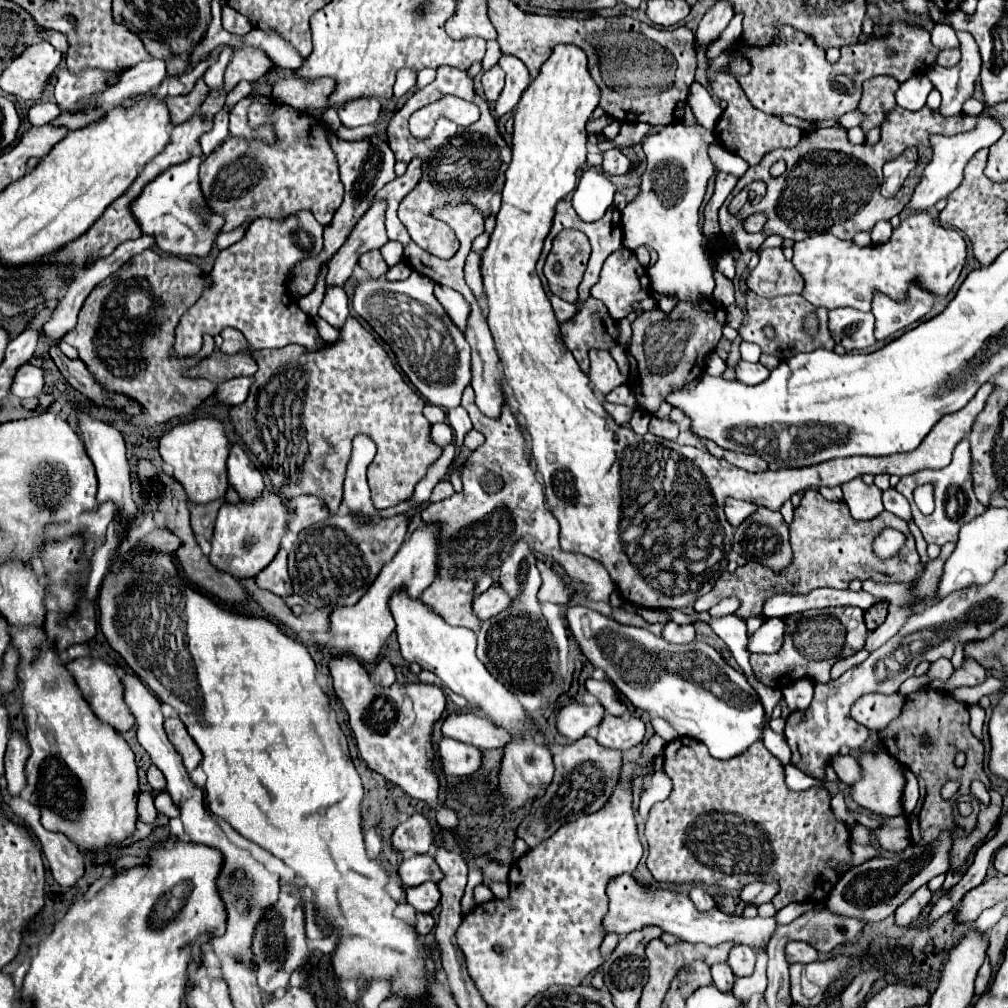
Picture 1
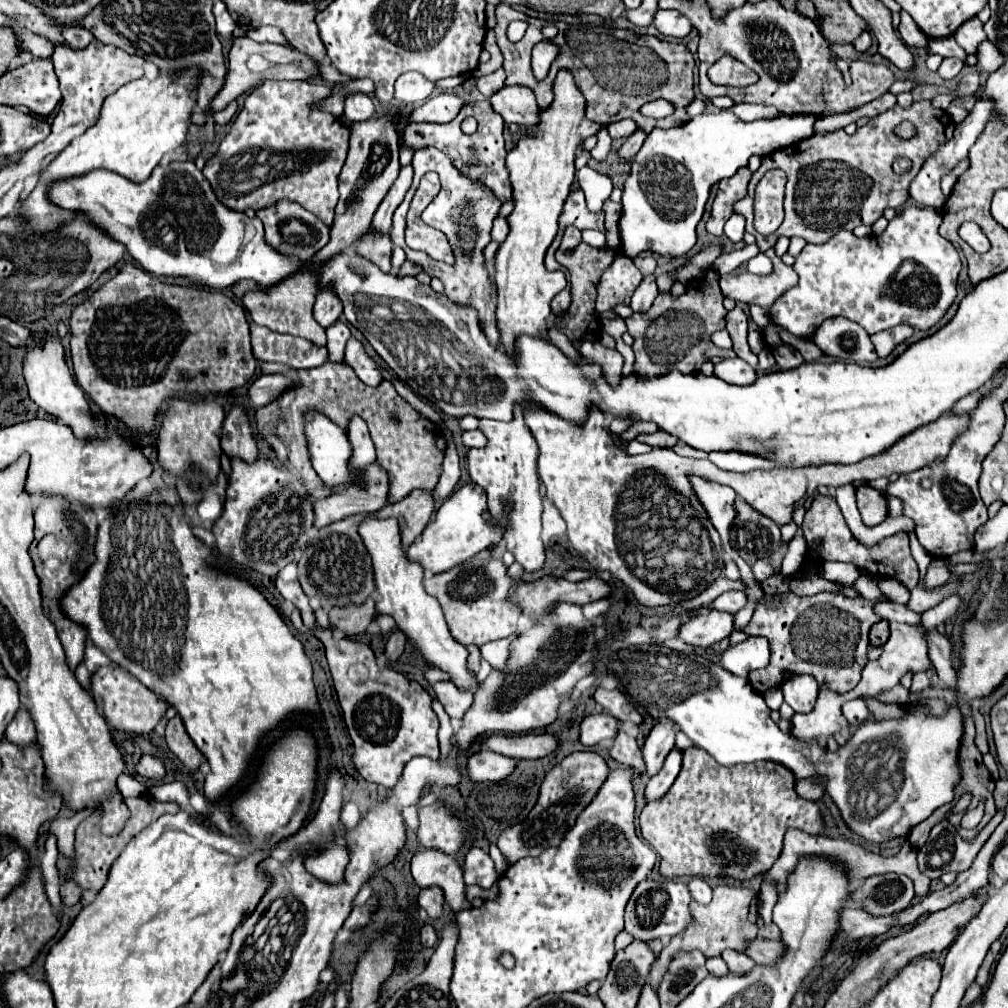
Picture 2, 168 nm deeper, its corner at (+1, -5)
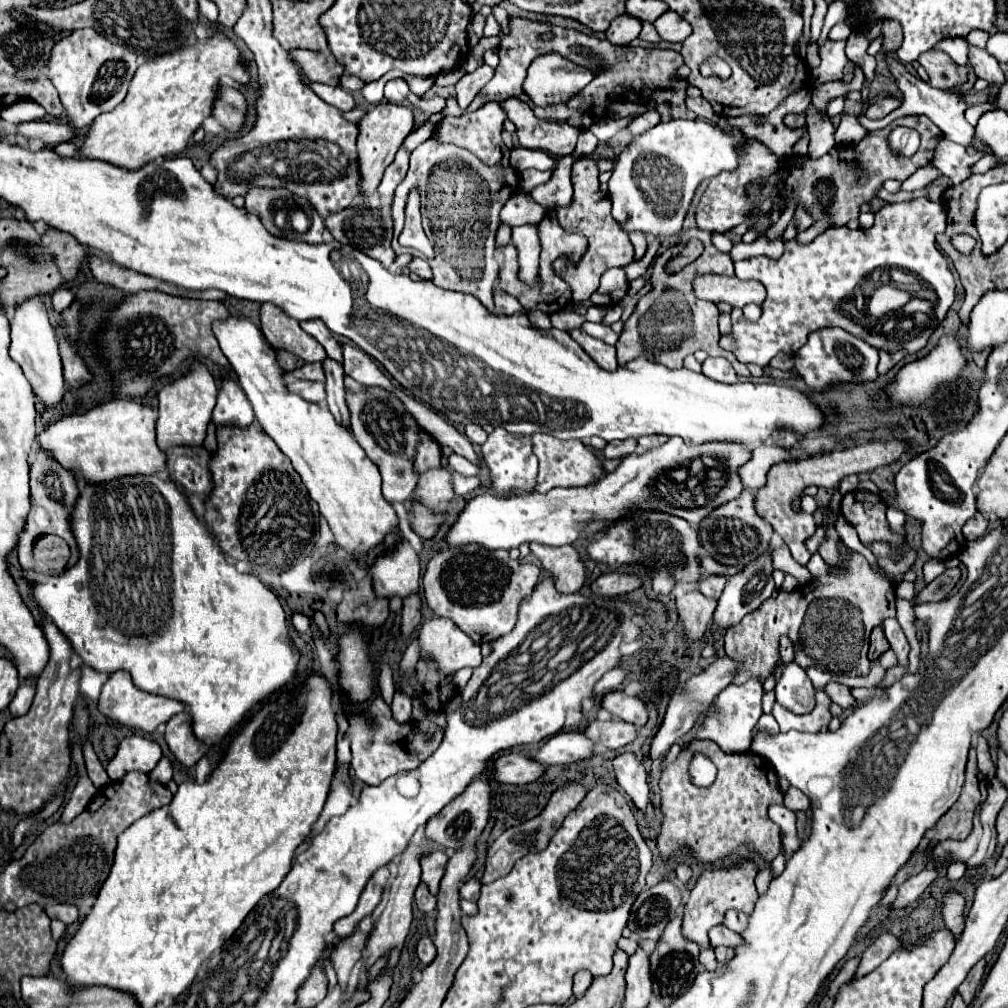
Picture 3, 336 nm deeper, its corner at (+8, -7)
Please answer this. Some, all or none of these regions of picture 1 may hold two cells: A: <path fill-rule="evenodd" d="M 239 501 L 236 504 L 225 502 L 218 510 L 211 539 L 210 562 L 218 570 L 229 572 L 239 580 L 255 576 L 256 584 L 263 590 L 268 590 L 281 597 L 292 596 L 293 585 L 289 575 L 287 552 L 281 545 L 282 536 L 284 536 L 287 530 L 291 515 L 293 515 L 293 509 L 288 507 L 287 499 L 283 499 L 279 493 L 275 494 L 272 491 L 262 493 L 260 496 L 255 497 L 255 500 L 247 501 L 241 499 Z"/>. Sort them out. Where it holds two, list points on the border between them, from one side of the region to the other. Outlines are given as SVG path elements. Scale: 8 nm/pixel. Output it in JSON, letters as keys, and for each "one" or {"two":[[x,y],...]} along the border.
{"A":{"two":[[281,547],[271,562],[255,577]]}}

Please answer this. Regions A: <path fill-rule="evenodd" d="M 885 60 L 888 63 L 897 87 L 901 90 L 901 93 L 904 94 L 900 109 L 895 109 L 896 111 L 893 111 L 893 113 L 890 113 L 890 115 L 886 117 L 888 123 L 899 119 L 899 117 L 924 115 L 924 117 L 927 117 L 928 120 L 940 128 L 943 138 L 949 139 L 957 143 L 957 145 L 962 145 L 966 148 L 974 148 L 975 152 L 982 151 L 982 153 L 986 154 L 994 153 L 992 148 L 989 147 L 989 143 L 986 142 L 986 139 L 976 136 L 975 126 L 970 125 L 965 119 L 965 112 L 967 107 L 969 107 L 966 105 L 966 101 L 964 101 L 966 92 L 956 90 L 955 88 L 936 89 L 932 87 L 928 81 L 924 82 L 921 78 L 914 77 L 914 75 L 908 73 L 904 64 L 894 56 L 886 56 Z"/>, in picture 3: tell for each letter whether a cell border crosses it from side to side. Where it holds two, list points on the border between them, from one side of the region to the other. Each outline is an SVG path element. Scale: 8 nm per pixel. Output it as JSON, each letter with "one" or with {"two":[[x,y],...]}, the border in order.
{"A":"one"}

